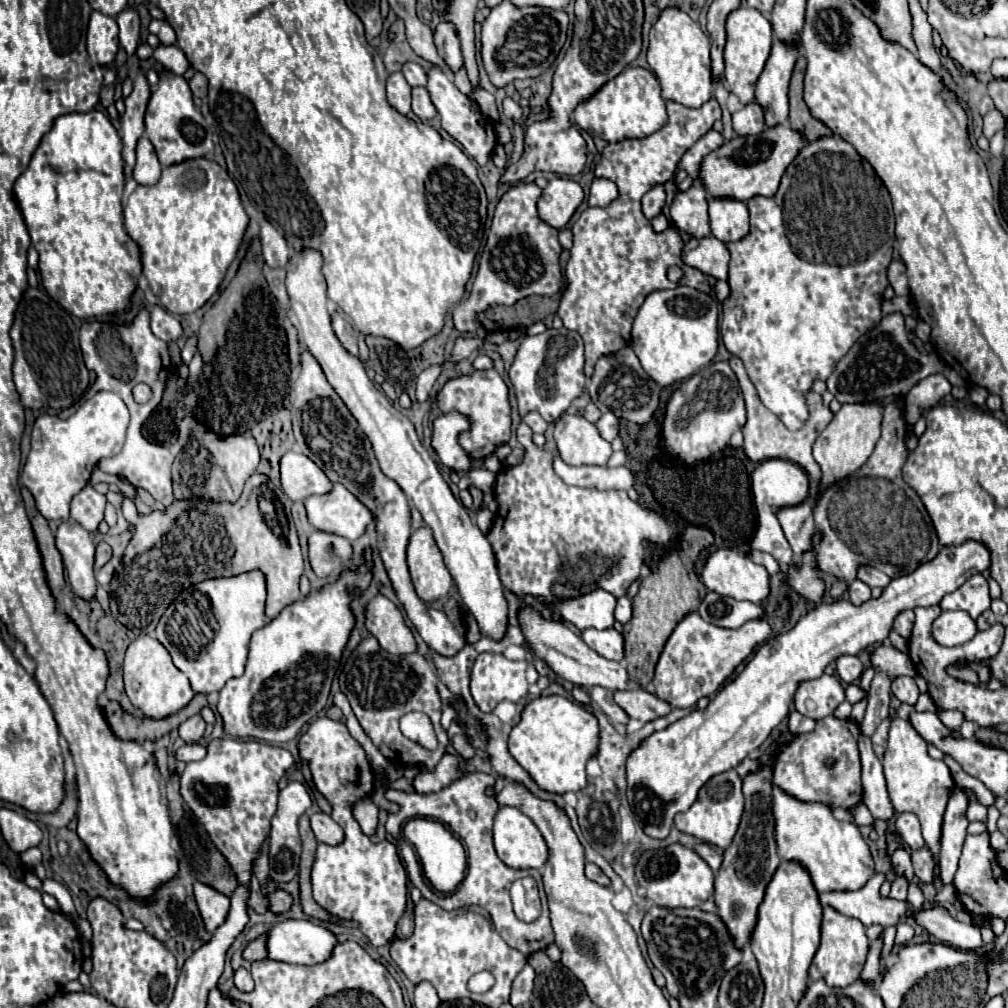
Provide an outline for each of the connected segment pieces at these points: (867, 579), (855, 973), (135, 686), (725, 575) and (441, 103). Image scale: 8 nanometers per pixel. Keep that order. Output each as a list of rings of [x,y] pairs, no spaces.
[[[862,566],[860,570],[858,570],[858,578],[864,582],[864,584],[868,584],[870,588],[886,588],[886,584],[890,584],[890,578],[884,574],[884,572],[880,572],[878,568],[872,568],[872,566]]]
[[[824,908],[822,918],[822,940],[814,954],[814,960],[810,964],[810,980],[824,980],[830,988],[844,988],[850,986],[860,978],[860,972],[866,962],[870,940],[866,938],[866,928],[860,920],[854,920],[850,916],[842,916],[840,912],[834,912],[834,908]]]
[[[140,634],[126,650],[124,684],[132,704],[138,706],[140,714],[148,718],[166,718],[182,710],[194,696],[188,676],[174,666],[174,662],[170,660],[170,652],[148,634]]]
[[[728,548],[716,550],[708,558],[704,572],[702,572],[702,582],[706,584],[708,590],[712,590],[720,596],[730,596],[734,600],[748,600],[754,604],[764,602],[770,594],[770,574],[766,572],[766,568],[754,564],[748,556],[738,554],[734,550],[728,550]]]
[[[436,66],[428,70],[426,90],[430,92],[430,98],[432,98],[436,110],[438,110],[440,116],[442,116],[442,128],[444,128],[454,140],[458,140],[458,142],[464,146],[464,150],[466,150],[480,166],[484,166],[484,164],[490,160],[490,156],[492,156],[492,152],[494,152],[494,146],[496,146],[496,132],[494,132],[492,122],[490,122],[488,118],[484,120],[480,108],[474,108],[474,102],[468,100],[468,98],[454,86],[454,82],[452,82],[440,68],[436,68]]]

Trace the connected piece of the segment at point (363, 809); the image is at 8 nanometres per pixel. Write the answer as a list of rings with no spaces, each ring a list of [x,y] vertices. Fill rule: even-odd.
[[[364,796],[362,800],[354,802],[352,812],[354,812],[354,818],[358,820],[358,824],[360,824],[360,828],[362,828],[362,832],[364,832],[366,836],[370,836],[370,834],[376,832],[378,806],[372,802],[370,796]]]

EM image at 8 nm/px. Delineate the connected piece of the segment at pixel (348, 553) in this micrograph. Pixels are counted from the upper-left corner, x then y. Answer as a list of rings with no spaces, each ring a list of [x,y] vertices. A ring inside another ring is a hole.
[[[314,530],[310,534],[308,552],[312,570],[320,578],[328,578],[334,570],[346,566],[352,560],[352,544],[338,534],[322,530]]]

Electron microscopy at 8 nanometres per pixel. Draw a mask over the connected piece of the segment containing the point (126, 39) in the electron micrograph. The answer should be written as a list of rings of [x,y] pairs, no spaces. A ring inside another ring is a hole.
[[[136,6],[124,8],[118,14],[116,22],[120,26],[120,44],[122,44],[122,48],[128,54],[134,54],[136,46],[138,46],[138,38],[140,38],[140,18],[138,18]]]

